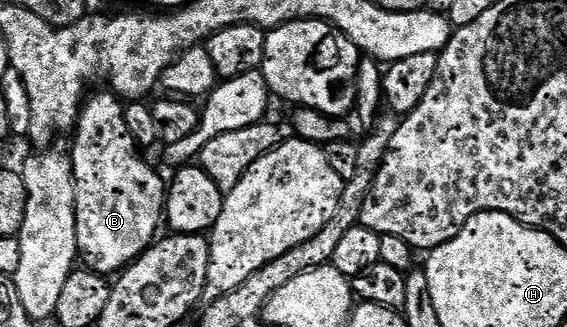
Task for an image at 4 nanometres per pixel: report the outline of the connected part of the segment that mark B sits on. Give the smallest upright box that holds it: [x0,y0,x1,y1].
[69,92,168,276]

